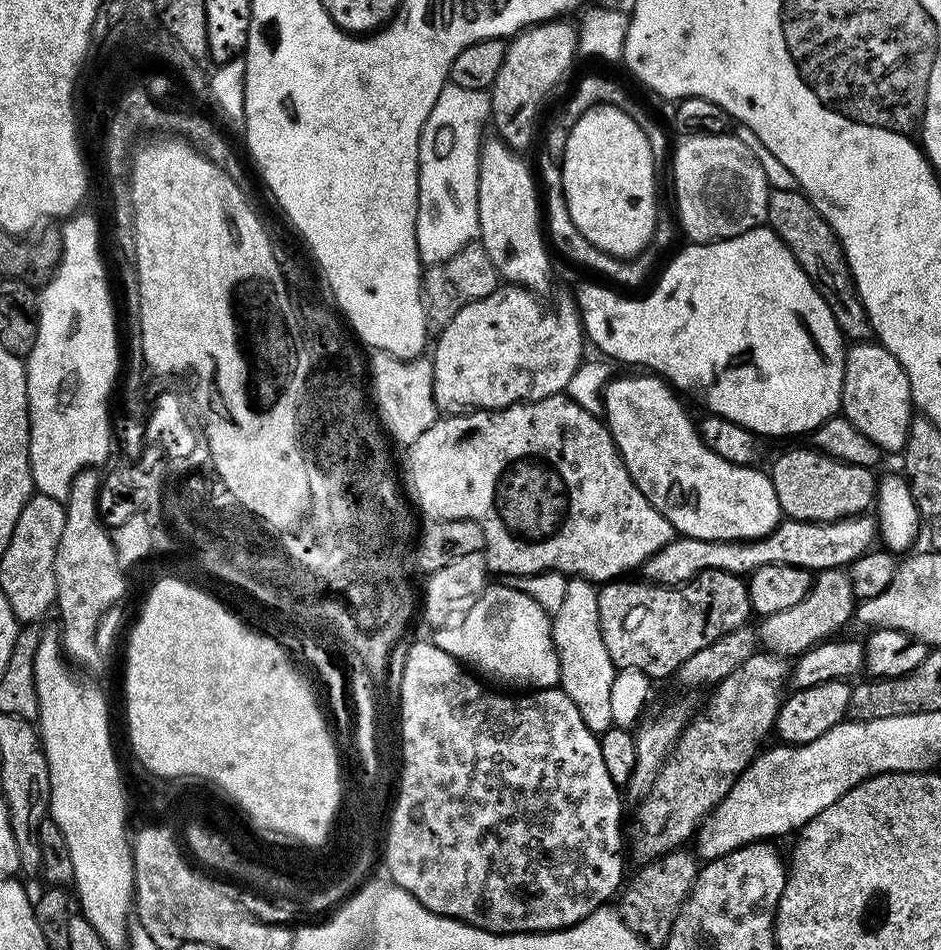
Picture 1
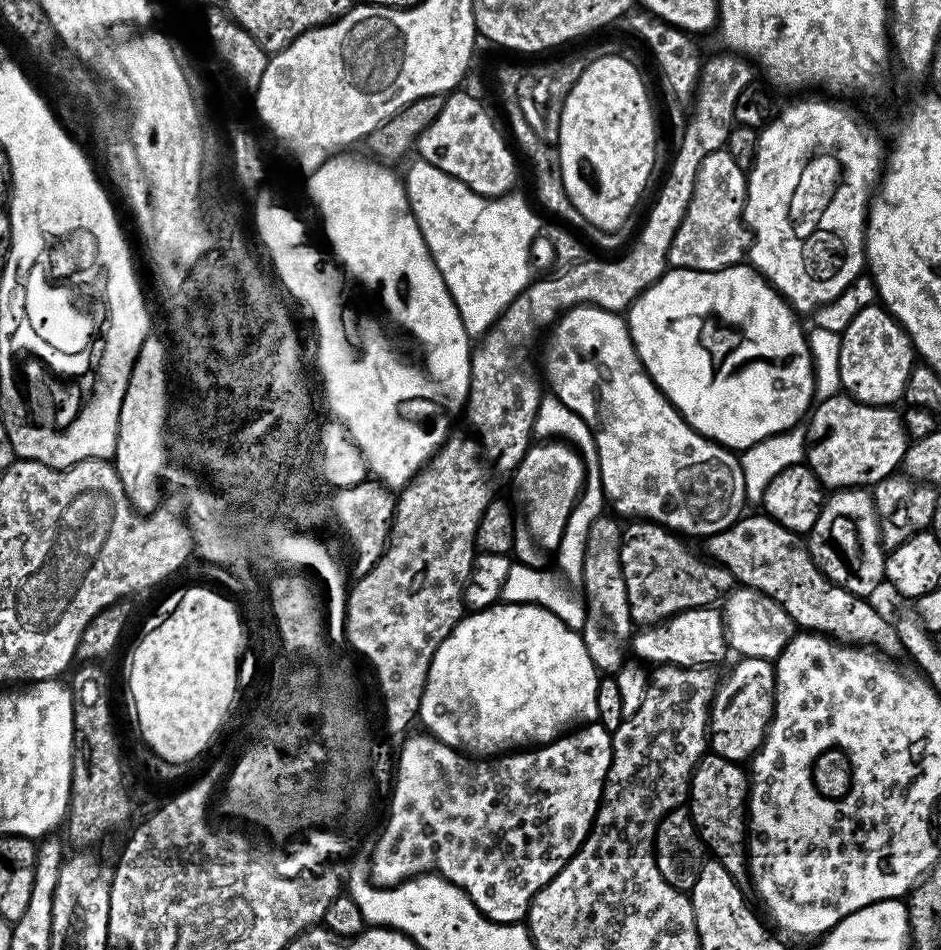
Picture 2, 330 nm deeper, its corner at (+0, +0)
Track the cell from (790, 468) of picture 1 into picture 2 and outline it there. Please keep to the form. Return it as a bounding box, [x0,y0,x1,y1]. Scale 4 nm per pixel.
[806,394,910,490]

